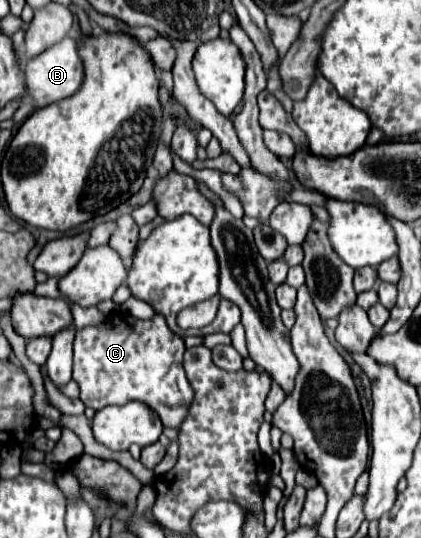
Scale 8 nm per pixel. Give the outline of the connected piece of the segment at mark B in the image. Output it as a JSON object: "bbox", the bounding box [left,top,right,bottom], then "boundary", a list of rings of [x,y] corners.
{"bbox":[25,38,85,108],"boundary":[[[63,38],[57,42],[57,46],[51,46],[45,50],[45,54],[39,54],[37,58],[31,58],[25,66],[25,80],[27,80],[27,94],[35,100],[37,108],[45,108],[53,102],[59,102],[63,98],[73,96],[85,78],[85,68],[79,56],[79,42],[75,38]]]}

